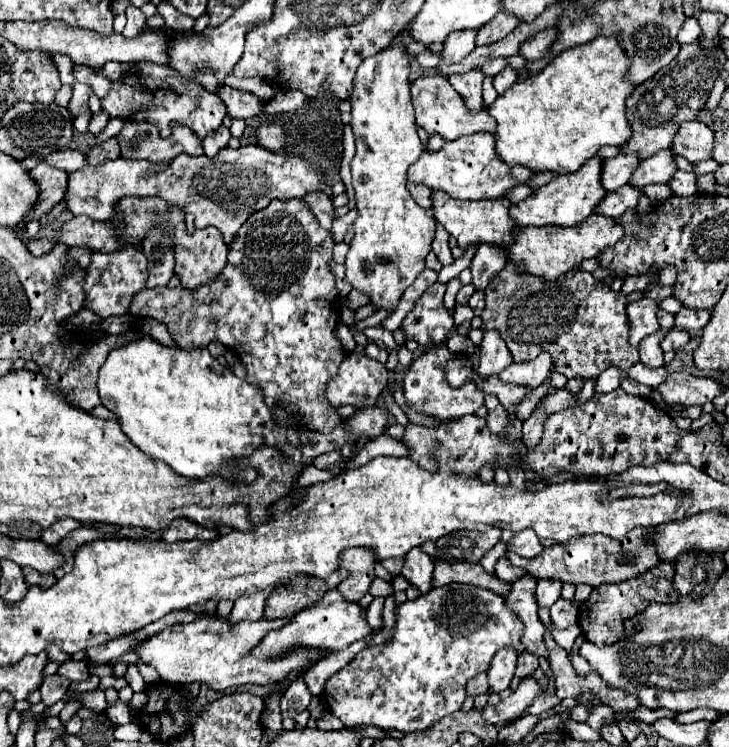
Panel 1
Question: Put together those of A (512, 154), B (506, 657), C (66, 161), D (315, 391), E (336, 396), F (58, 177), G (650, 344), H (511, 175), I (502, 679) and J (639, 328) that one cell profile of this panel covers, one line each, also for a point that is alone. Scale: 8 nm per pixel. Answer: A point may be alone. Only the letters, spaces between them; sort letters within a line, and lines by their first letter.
A
B I
C
D
E
F
G
H
J

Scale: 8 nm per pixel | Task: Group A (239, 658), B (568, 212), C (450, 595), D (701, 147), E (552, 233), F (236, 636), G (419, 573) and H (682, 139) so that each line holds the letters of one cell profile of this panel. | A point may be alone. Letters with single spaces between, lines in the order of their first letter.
A F
B
C
D H
E
G

